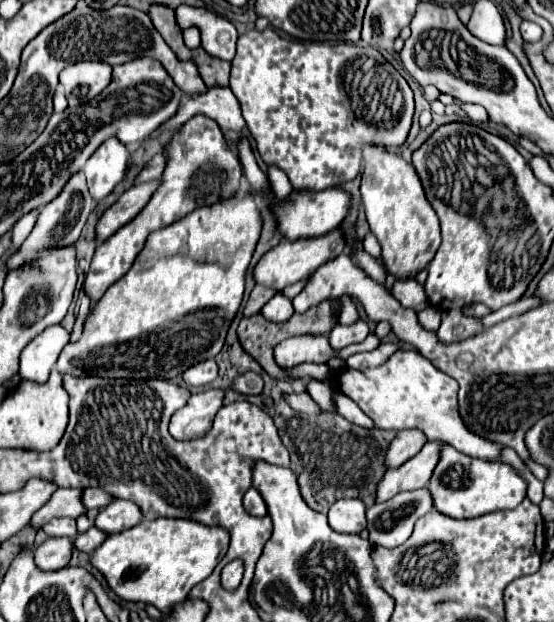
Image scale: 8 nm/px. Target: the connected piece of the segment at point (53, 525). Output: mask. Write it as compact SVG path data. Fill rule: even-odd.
M53 518L43 526L43 530L47 532L47 536L69 536L69 538L77 536L77 526L75 520L71 518Z

